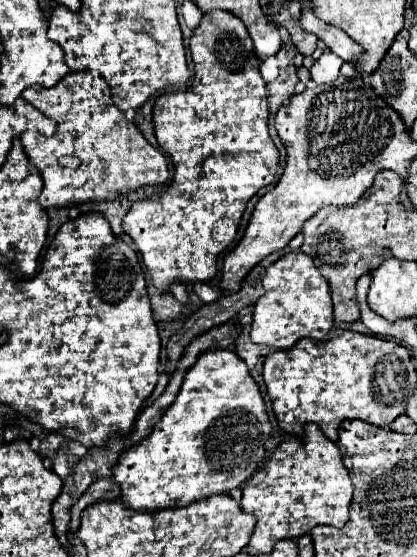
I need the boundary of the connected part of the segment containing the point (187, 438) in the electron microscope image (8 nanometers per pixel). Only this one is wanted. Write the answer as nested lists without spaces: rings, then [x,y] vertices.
[[[207,350],[185,374],[175,402],[165,410],[153,432],[137,446],[125,450],[113,466],[113,478],[121,488],[121,502],[131,510],[153,512],[187,506],[215,494],[229,494],[233,488],[243,486],[245,480],[253,476],[255,468],[259,470],[265,460],[265,442],[269,436],[271,424],[265,412],[265,402],[257,384],[249,376],[247,364],[235,352]]]

